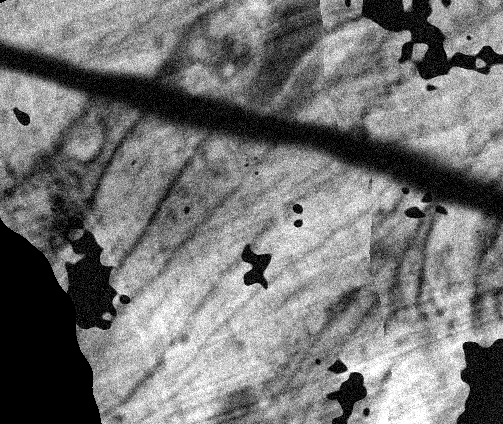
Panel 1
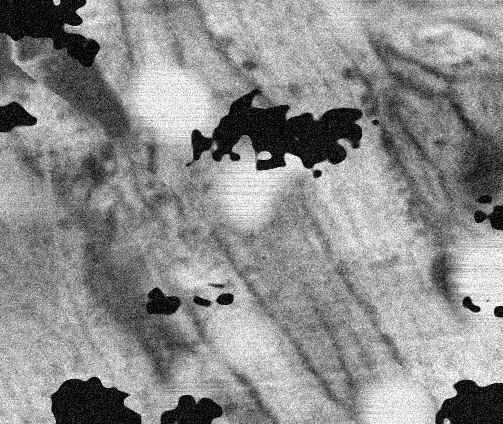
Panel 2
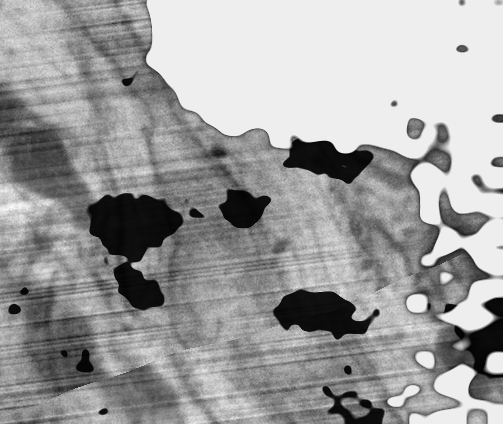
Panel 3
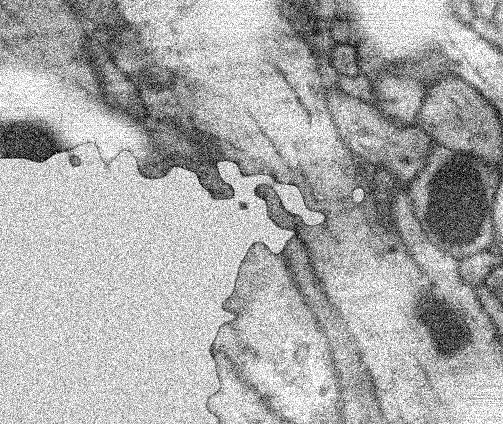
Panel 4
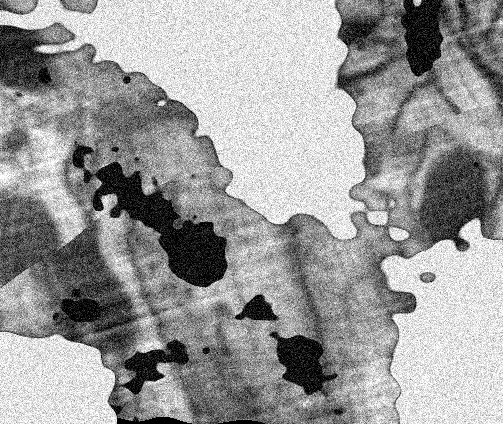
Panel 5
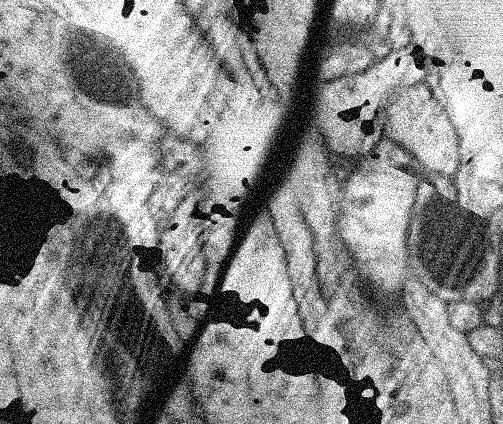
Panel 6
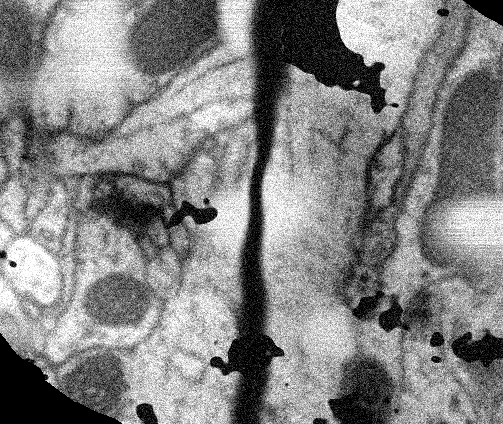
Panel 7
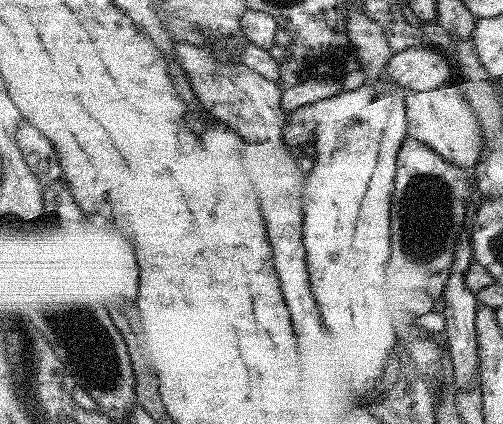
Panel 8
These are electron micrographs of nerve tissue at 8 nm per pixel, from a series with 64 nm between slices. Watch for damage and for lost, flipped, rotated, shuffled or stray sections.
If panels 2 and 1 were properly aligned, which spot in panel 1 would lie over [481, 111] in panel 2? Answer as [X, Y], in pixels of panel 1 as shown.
[398, 339]

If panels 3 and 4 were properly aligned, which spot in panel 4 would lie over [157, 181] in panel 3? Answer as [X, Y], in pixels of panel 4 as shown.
[152, 167]

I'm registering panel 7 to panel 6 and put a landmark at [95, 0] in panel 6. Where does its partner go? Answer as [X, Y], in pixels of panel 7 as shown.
[290, 410]

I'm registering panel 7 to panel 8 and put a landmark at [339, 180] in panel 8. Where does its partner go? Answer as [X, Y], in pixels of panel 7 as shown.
[212, 112]

